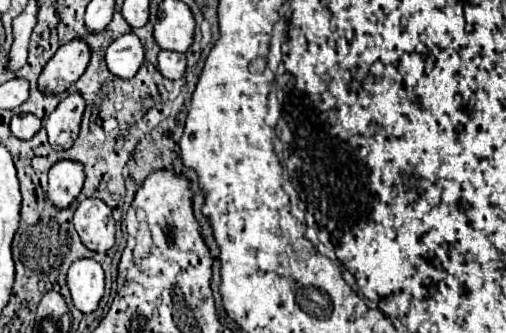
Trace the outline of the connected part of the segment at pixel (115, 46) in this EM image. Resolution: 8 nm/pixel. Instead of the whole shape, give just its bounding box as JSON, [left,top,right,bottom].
[105,34,143,78]

